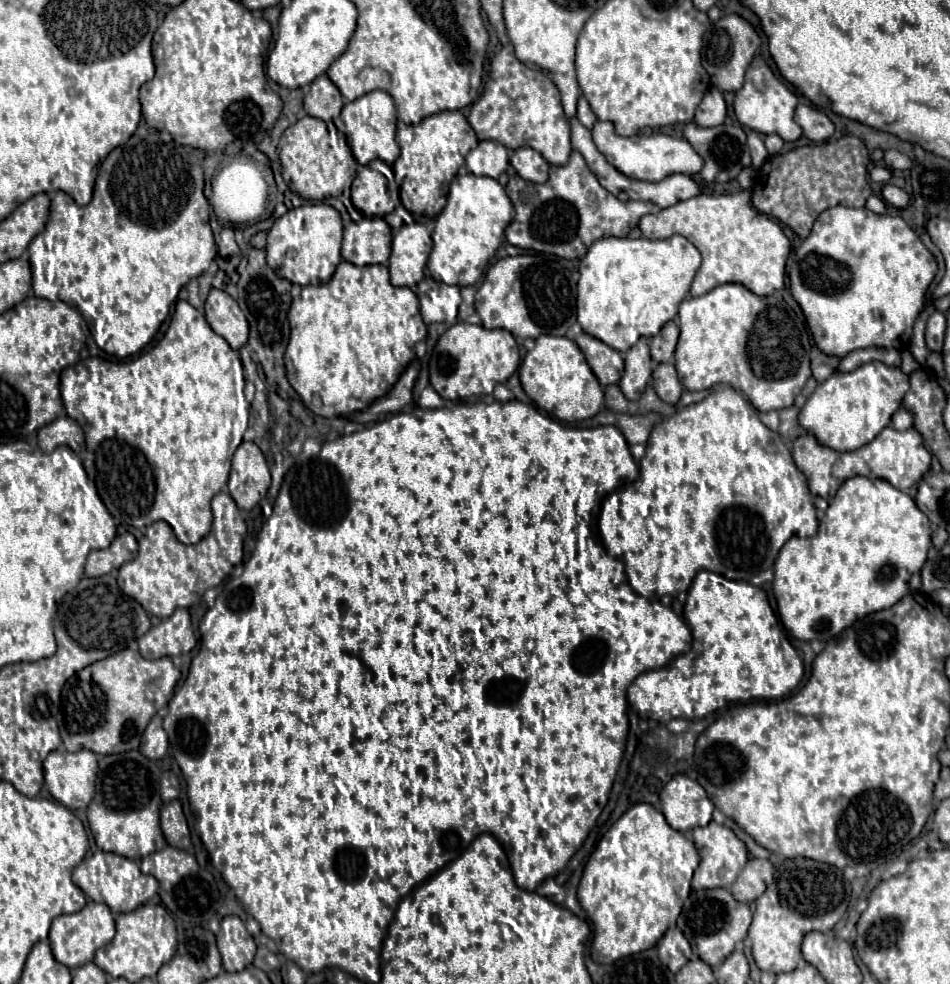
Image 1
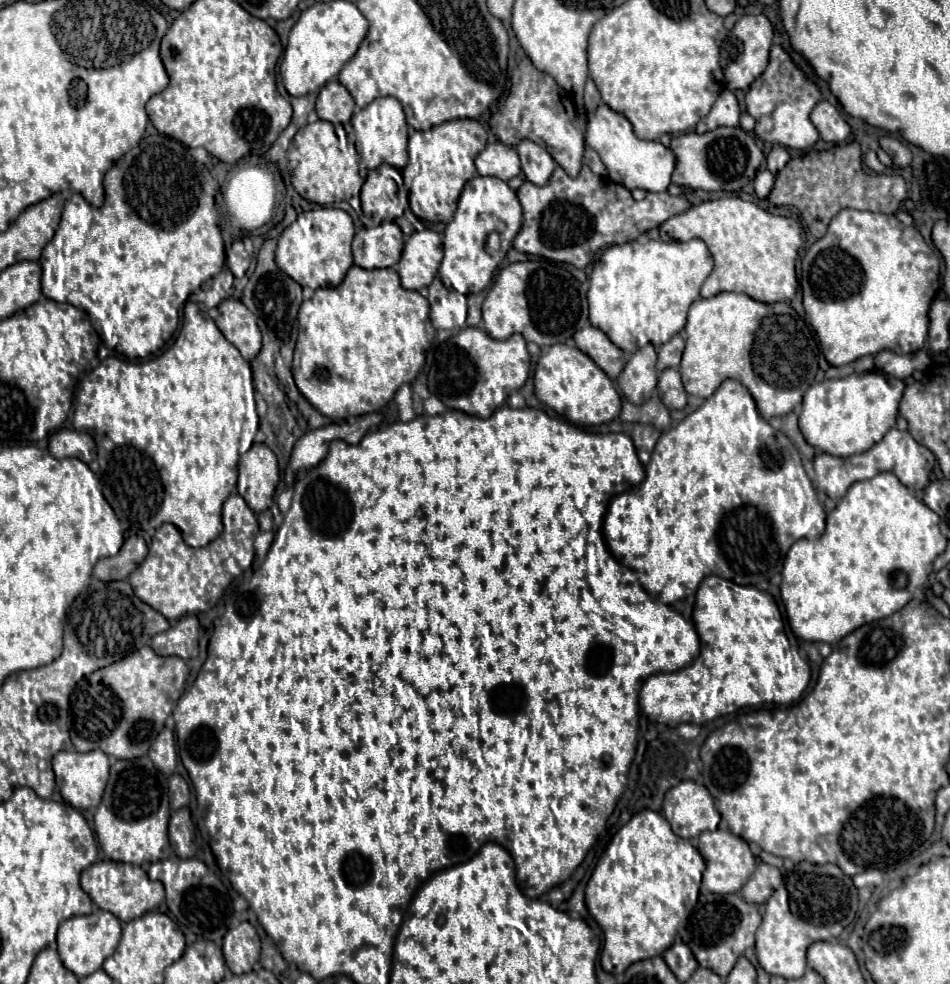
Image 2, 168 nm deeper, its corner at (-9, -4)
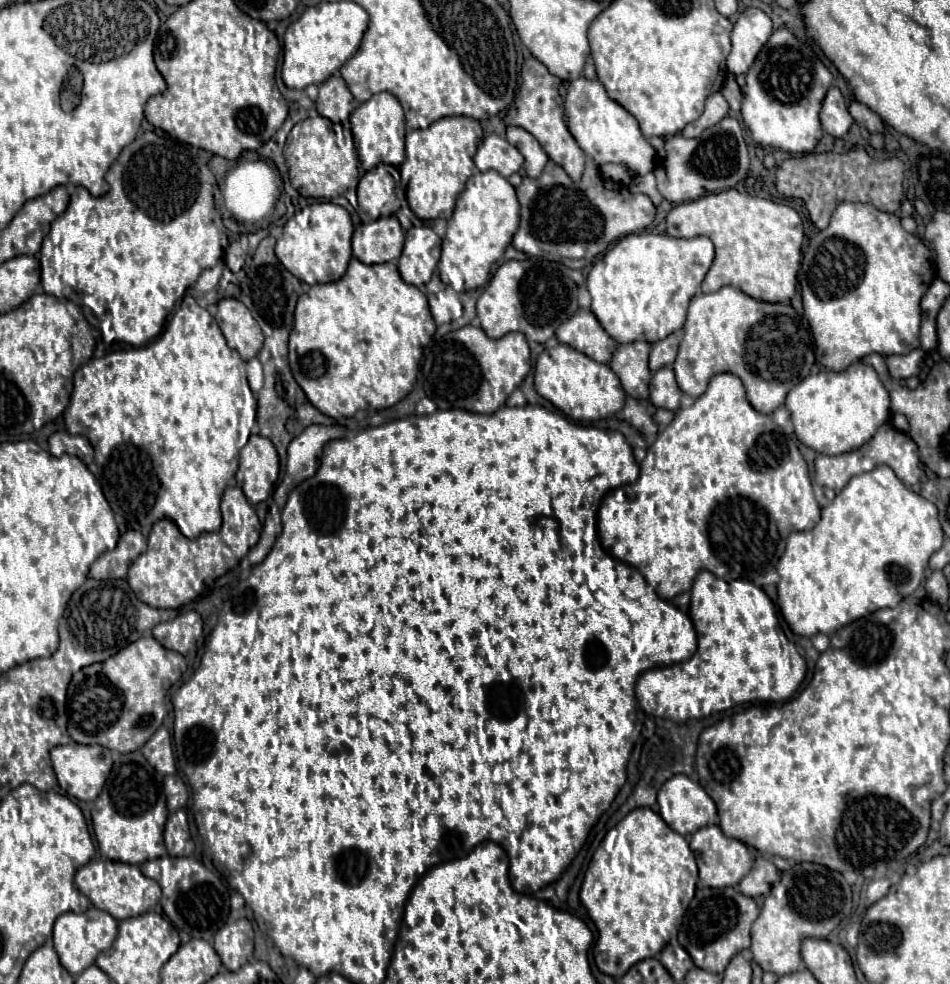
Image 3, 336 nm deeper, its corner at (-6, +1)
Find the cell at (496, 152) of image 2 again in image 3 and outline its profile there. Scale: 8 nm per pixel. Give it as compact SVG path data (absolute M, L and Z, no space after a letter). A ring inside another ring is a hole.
M497 134L485 136L473 160L481 172L497 170L505 178L523 166L521 152L515 146L511 146L505 138L499 138Z

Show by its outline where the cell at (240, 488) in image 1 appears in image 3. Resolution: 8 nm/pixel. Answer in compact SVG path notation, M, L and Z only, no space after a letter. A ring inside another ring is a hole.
M251 434L241 450L237 484L251 504L263 502L279 478L279 456L269 438Z

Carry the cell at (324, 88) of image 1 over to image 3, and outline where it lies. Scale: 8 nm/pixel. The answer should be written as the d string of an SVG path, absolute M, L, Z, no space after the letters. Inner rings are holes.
M331 76L319 86L319 98L315 102L317 112L329 118L333 124L347 126L349 114L359 106L359 102L349 92L345 80L341 76Z

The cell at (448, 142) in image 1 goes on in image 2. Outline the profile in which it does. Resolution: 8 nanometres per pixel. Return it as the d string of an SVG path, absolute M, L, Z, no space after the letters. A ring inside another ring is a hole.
M454 119L428 131L410 131L408 164L402 169L412 213L428 223L450 223L466 181L476 175L474 159L486 147L486 129L474 119Z

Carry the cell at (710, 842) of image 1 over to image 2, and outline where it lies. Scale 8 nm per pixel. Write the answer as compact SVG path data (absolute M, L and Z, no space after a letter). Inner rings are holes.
M722 829L704 831L698 841L698 851L706 861L706 871L702 875L700 893L702 891L720 893L720 895L736 893L748 881L748 877L754 873L756 861L754 861L754 855L752 855L748 843L744 839L732 835L730 831L722 831Z

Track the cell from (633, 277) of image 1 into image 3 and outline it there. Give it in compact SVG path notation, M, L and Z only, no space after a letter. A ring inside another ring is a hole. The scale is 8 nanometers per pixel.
M644 231L621 238L601 260L597 260L587 276L587 288L591 294L591 312L597 316L607 334L619 344L646 340L659 342L671 332L685 324L685 314L689 300L701 286L711 262L713 262L713 242L707 236L695 236L689 240L671 238L666 234Z

